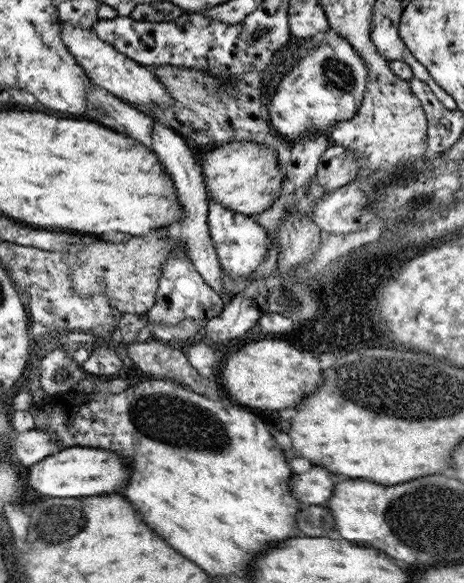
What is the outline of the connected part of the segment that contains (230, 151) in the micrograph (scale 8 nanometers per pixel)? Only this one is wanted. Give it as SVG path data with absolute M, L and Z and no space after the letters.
M230 142L208 150L198 163L207 184L209 199L215 199L239 215L250 217L269 209L281 198L287 178L284 167L271 151L254 142Z

